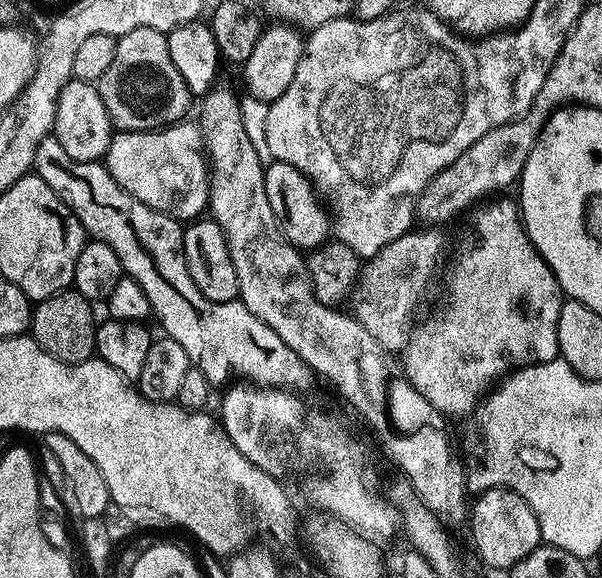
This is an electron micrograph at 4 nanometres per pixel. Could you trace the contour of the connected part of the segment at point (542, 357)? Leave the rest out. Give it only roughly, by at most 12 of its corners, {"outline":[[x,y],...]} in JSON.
{"outline":[[516,204],[481,213],[453,310],[404,380],[472,414],[497,375],[558,360],[563,294]]}

